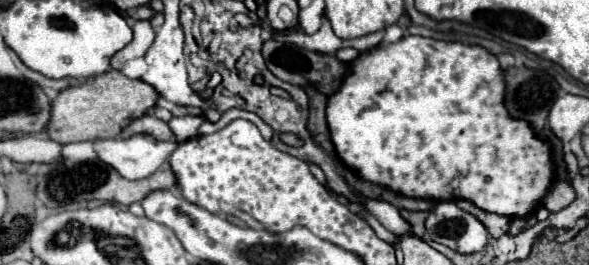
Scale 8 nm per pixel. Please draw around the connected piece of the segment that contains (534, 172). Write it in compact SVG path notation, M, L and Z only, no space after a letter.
M405 36L399 42L393 44L381 44L371 50L361 52L353 62L353 74L341 82L341 90L333 94L333 98L327 98L327 124L329 124L329 136L335 146L337 156L359 174L359 178L383 186L399 196L407 198L425 198L425 200L467 200L475 204L477 208L501 216L513 216L513 218L527 218L531 212L535 212L541 206L543 196L551 190L553 178L555 178L555 166L553 166L553 150L549 140L543 140L535 134L533 126L525 120L511 118L505 108L505 76L499 66L499 60L495 54L491 54L487 48L477 44L463 44L463 42L445 42L435 38L423 38L423 36Z

